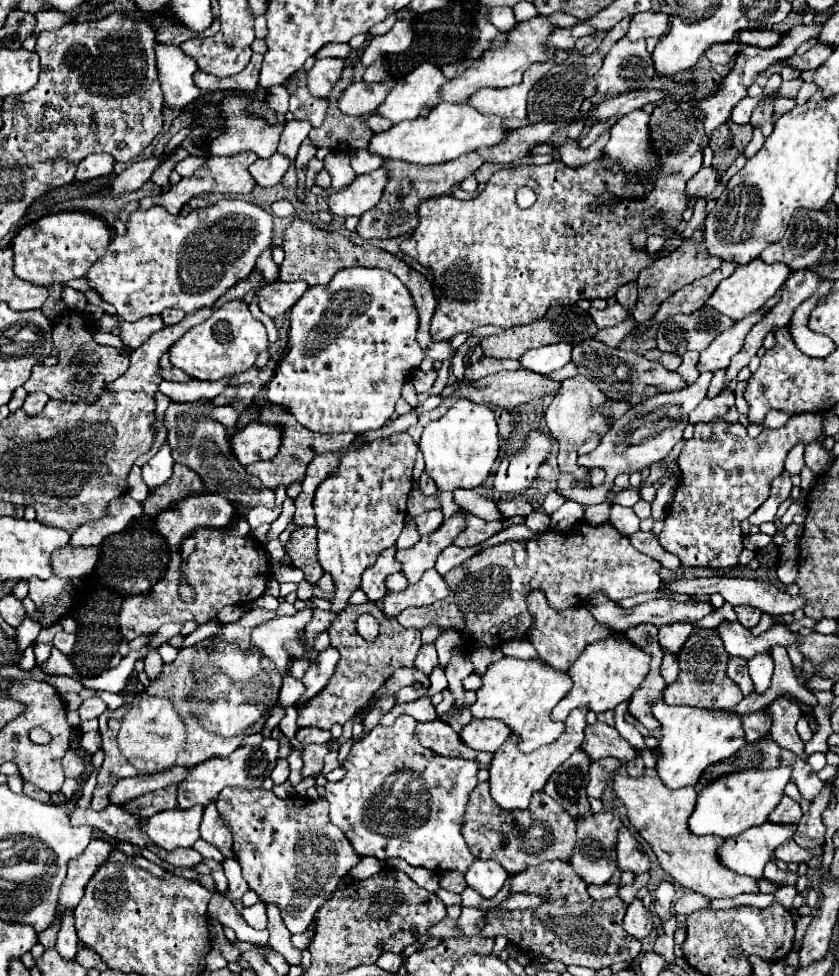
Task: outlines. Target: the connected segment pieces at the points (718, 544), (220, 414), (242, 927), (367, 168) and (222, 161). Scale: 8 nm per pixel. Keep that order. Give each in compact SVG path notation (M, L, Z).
M821 413L791 415L785 427L763 429L757 439L751 439L741 423L725 423L717 419L713 423L695 425L693 439L685 441L685 447L677 459L681 467L681 479L679 487L675 489L671 511L665 517L665 527L659 533L659 543L669 553L675 553L685 567L711 567L711 569L737 567L739 555L743 551L743 531L739 525L751 513L755 513L769 497L769 483L783 471L783 463L789 449L793 449L797 443L817 441L821 437L821 427L823 427Z
M227 405L227 407L215 407L211 413L213 419L221 421L223 425L227 425L229 429L237 429L237 421L239 421L239 413L235 407Z
M213 891L211 895L213 895L211 901L209 901L209 917L211 919L217 919L225 927L231 927L237 933L239 941L247 941L247 943L253 943L253 945L267 945L269 933L267 931L255 931L255 929L251 929L241 919L241 915L237 913L235 905L227 899L225 893Z
M359 149L357 153L351 155L351 167L353 167L353 171L355 171L357 175L371 173L371 171L379 169L381 165L383 165L383 159L371 155L367 149Z
M245 151L245 153L237 153L237 155L231 155L231 157L209 157L207 165L201 167L199 171L195 171L193 177L187 177L187 179L181 179L177 185L173 185L169 191L165 193L159 193L159 195L153 195L153 197L143 197L139 201L139 207L141 209L149 209L153 205L163 205L165 209L169 209L169 213L179 213L181 207L185 203L189 203L191 197L195 195L201 195L201 193L235 193L235 195L247 195L255 189L255 181L253 177L249 177L249 165L255 163L257 157L255 153L251 151Z

